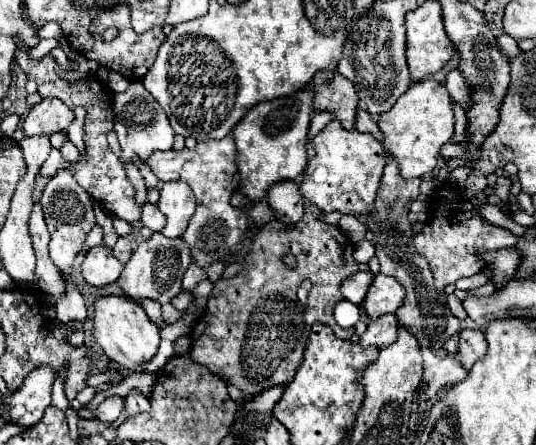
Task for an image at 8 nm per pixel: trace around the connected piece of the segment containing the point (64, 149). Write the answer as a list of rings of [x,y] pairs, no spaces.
[[[64,141],[64,145],[60,147],[60,153],[70,163],[76,163],[80,159],[80,151],[76,149],[76,145],[72,145],[72,141]]]

